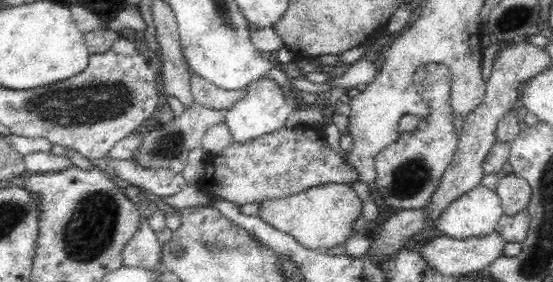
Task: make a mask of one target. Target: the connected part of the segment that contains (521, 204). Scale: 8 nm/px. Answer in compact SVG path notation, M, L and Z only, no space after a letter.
M513 174L502 177L495 191L500 197L503 215L508 216L525 211L532 197L532 189L529 183Z

